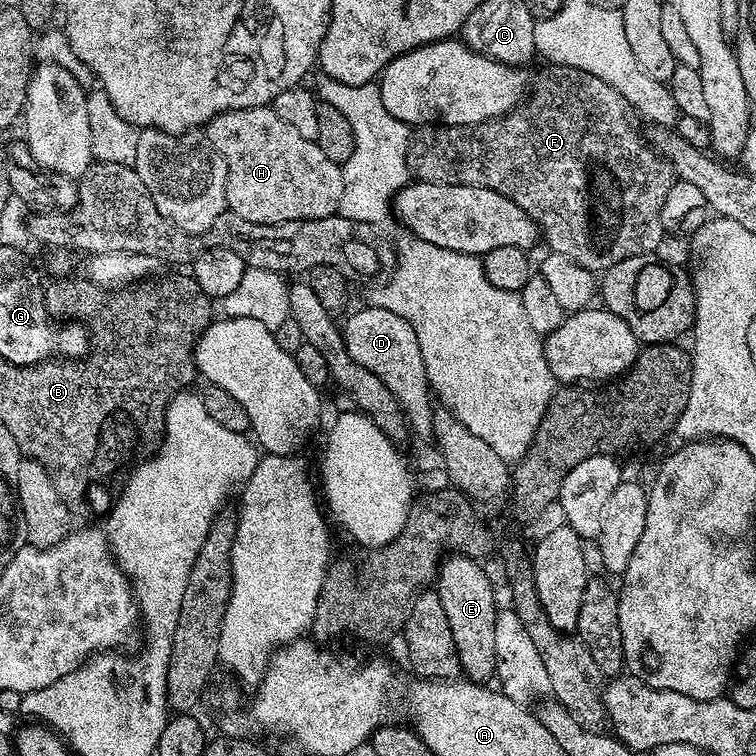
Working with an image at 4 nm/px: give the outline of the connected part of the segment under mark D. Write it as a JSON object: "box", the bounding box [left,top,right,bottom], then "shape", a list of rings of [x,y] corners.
{"box":[342,305,451,491],"shape":[[[376,305],[356,311],[343,321],[342,333],[344,346],[354,362],[374,373],[382,379],[383,384],[395,396],[404,412],[409,431],[413,432],[413,440],[420,444],[416,456],[416,466],[424,478],[429,491],[440,491],[451,485],[449,471],[446,470],[446,460],[441,451],[435,447],[433,434],[434,404],[430,402],[430,381],[426,374],[425,358],[422,357],[421,343],[402,316],[394,311]]]}

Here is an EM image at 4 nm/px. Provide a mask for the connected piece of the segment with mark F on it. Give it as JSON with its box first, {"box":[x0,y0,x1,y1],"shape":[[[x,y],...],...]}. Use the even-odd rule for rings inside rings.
{"box":[408,64,674,274],"shape":[[[548,64],[537,76],[534,76],[530,84],[530,91],[520,107],[515,108],[513,112],[508,112],[505,116],[499,116],[481,124],[467,124],[466,126],[446,124],[421,127],[413,135],[412,143],[408,145],[408,167],[411,175],[417,181],[480,186],[505,195],[510,201],[520,206],[536,223],[542,233],[543,243],[548,243],[547,247],[551,251],[566,254],[566,258],[574,258],[574,262],[578,262],[580,266],[586,266],[586,270],[603,274],[610,266],[614,266],[626,258],[655,253],[655,248],[663,240],[666,240],[660,215],[662,214],[662,202],[666,202],[666,194],[670,191],[674,173],[671,164],[660,155],[659,151],[649,141],[649,145],[644,141],[644,136],[640,133],[636,120],[638,121],[636,109],[626,102],[626,98],[622,98],[622,94],[618,90],[614,90],[614,86],[610,86],[610,82],[602,82],[602,78],[594,78],[594,74],[586,74],[586,70],[578,70],[574,66]]]}

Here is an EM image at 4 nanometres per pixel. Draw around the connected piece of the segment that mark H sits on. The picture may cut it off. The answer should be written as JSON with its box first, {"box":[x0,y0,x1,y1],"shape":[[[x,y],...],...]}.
{"box":[202,105,344,224],"shape":[[[269,105],[226,110],[203,125],[202,131],[208,143],[222,154],[226,162],[227,211],[238,214],[238,218],[246,218],[246,222],[255,224],[296,224],[304,222],[300,220],[324,222],[339,213],[344,185],[343,167],[330,162],[315,140],[302,138],[302,134],[298,134],[298,130],[284,119],[278,118]]]}

